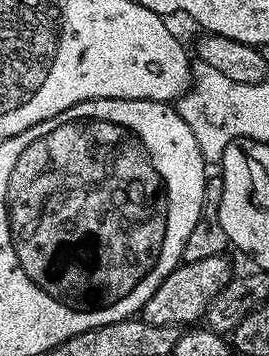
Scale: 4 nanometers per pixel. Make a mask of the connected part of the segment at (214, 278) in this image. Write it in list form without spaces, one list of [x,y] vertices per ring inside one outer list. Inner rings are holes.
[[[222,254],[215,258],[203,258],[200,262],[182,262],[177,269],[163,282],[159,282],[159,290],[147,298],[141,307],[140,319],[147,321],[151,326],[193,326],[204,317],[209,308],[211,298],[227,286],[227,282],[234,275],[235,269],[229,265],[228,255]]]

